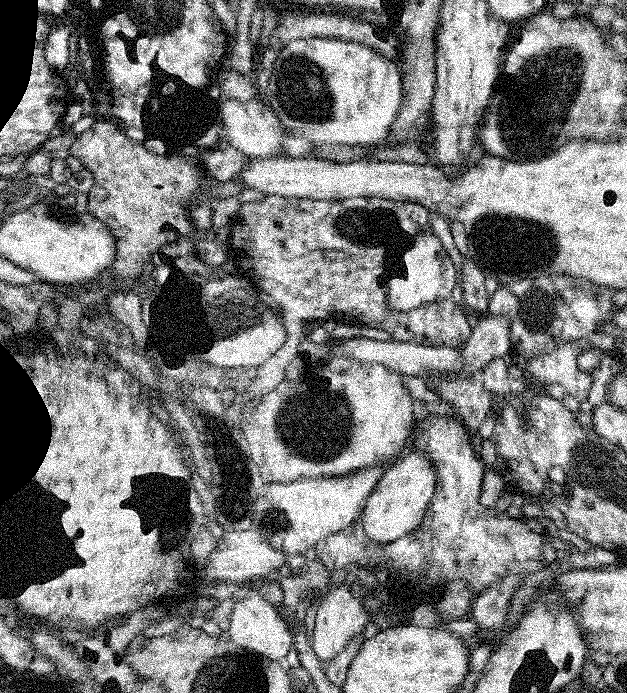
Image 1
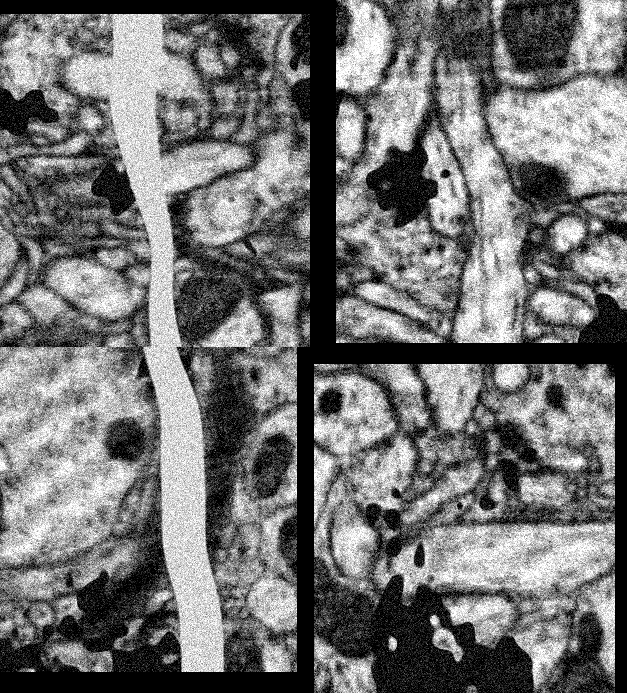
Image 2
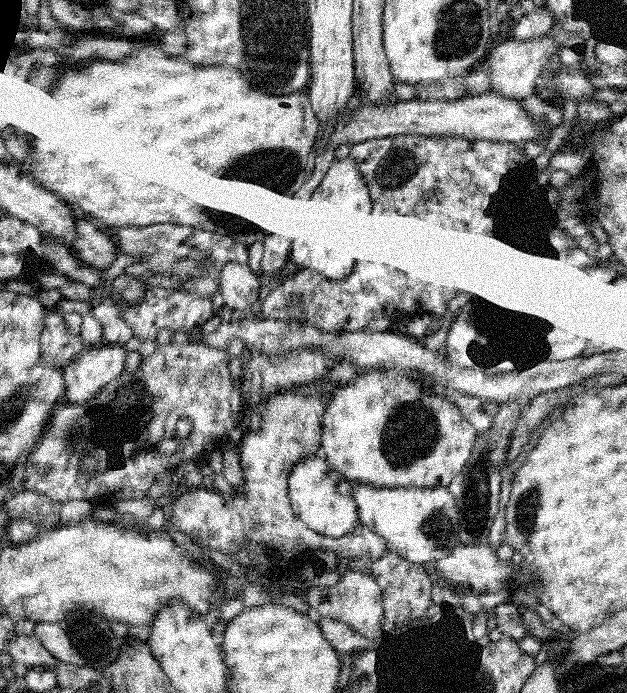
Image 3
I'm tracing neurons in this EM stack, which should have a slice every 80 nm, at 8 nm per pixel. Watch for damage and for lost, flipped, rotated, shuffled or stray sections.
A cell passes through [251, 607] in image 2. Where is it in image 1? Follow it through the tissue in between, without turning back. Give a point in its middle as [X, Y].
[256, 623]

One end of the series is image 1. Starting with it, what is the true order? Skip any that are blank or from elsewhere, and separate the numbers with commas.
1, 3, 2

